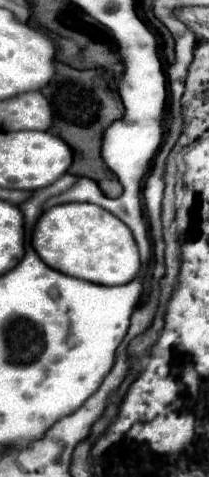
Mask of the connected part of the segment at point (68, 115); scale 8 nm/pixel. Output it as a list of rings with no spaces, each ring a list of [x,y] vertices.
[[[57,62],[55,80],[49,86],[45,86],[41,92],[51,102],[51,110],[53,110],[53,124],[49,132],[63,138],[63,142],[67,142],[73,148],[75,162],[69,172],[73,176],[87,176],[95,180],[105,196],[117,198],[123,188],[115,178],[115,174],[103,164],[99,154],[99,144],[103,130],[123,114],[123,104],[119,100],[119,94],[109,90],[109,86],[103,82],[101,74],[103,74],[101,70],[75,70],[67,64]]]

